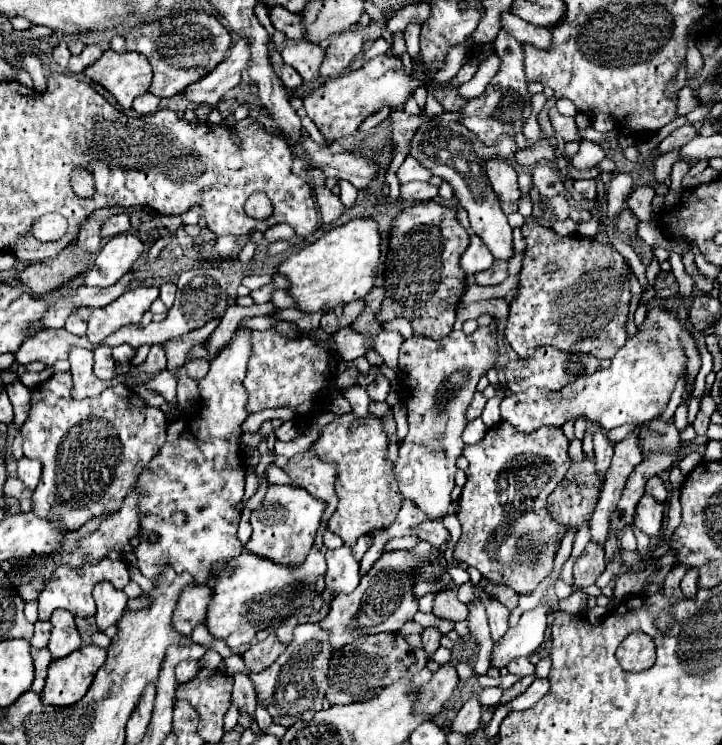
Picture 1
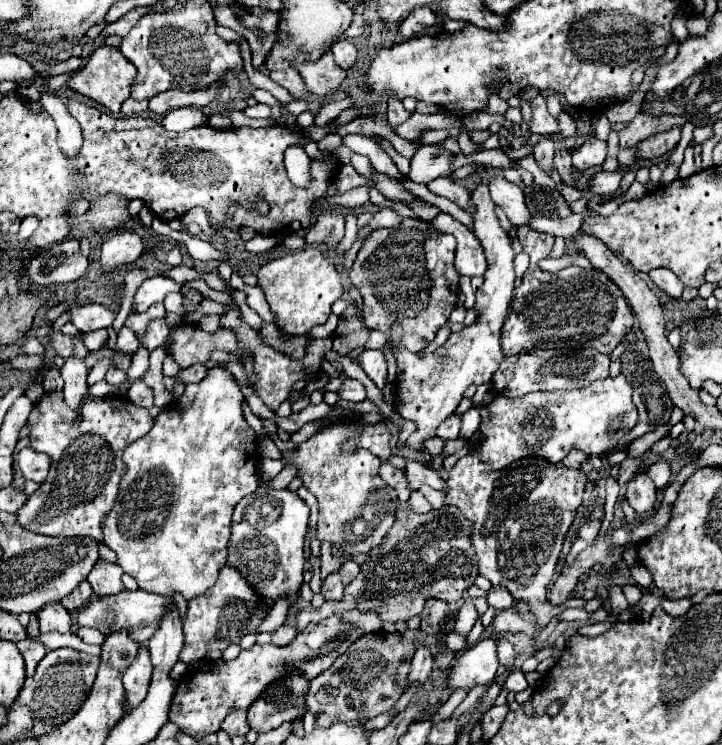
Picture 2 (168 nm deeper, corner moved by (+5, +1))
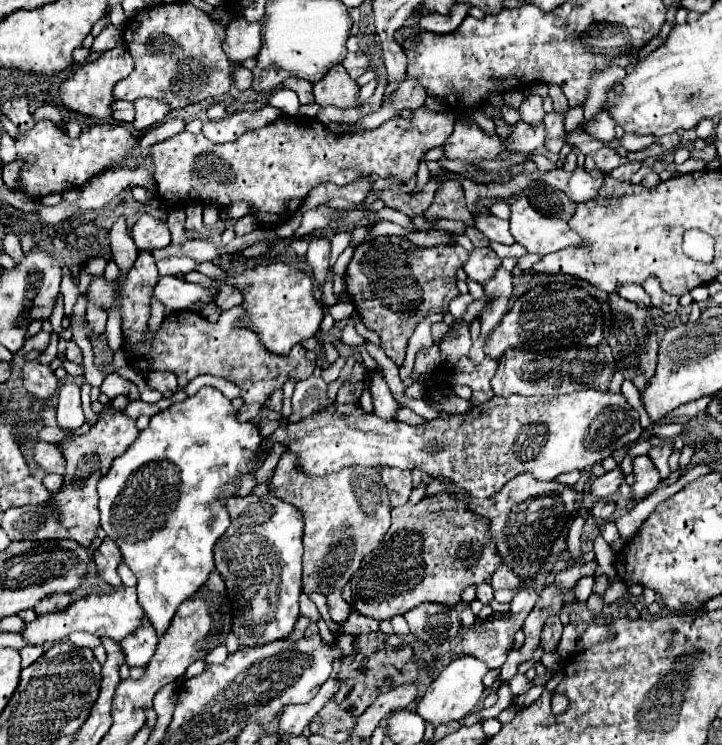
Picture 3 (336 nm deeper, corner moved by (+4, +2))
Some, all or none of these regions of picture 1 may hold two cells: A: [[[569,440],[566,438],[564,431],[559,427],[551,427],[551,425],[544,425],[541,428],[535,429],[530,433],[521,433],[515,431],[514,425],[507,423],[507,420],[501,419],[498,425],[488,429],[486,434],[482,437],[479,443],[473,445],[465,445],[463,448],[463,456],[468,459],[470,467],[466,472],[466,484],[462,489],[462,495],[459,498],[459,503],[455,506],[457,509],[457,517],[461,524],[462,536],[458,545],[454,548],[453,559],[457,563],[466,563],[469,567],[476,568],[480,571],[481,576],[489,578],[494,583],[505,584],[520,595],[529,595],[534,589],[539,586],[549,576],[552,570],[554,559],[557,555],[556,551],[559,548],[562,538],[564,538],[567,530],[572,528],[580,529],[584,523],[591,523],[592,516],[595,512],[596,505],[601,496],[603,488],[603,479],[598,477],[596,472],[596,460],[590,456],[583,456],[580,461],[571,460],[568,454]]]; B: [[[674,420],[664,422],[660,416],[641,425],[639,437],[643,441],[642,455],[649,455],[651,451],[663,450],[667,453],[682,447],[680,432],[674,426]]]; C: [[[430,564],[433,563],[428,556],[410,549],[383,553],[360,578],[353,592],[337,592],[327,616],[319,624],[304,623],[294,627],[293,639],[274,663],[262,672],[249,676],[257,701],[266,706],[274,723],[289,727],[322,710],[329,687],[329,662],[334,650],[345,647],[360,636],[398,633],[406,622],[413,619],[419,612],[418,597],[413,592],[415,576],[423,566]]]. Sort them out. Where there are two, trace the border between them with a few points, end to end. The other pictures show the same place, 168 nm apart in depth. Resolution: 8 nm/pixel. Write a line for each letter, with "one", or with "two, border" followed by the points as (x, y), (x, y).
A: two, border (571, 460), (564, 477), (548, 494), (545, 503), (545, 509), (549, 515), (567, 529)
B: one
C: two, border (318, 626), (326, 628), (330, 632), (329, 642), (333, 650)

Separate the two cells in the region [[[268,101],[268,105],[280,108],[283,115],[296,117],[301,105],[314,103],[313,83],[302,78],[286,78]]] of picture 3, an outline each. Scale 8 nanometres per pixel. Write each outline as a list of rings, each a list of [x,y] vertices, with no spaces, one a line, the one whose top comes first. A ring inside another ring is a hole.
[[[289,77],[281,83],[282,88],[288,88],[298,94],[300,104],[307,105],[314,103],[315,96],[313,95],[313,83],[302,78]]]
[[[279,87],[274,93],[271,93],[268,101],[268,105],[275,108],[280,108],[283,112],[283,115],[292,117],[299,115],[298,111],[302,105],[300,104],[300,100],[296,92],[282,87]]]

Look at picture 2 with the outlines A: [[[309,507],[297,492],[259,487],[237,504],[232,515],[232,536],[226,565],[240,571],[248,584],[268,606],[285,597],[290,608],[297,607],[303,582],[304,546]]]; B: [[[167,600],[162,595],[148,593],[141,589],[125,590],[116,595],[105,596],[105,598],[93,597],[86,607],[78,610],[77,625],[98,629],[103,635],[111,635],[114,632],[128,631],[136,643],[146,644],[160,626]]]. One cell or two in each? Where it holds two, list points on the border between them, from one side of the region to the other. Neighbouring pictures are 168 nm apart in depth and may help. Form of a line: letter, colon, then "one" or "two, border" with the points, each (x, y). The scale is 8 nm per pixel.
A: one
B: one

